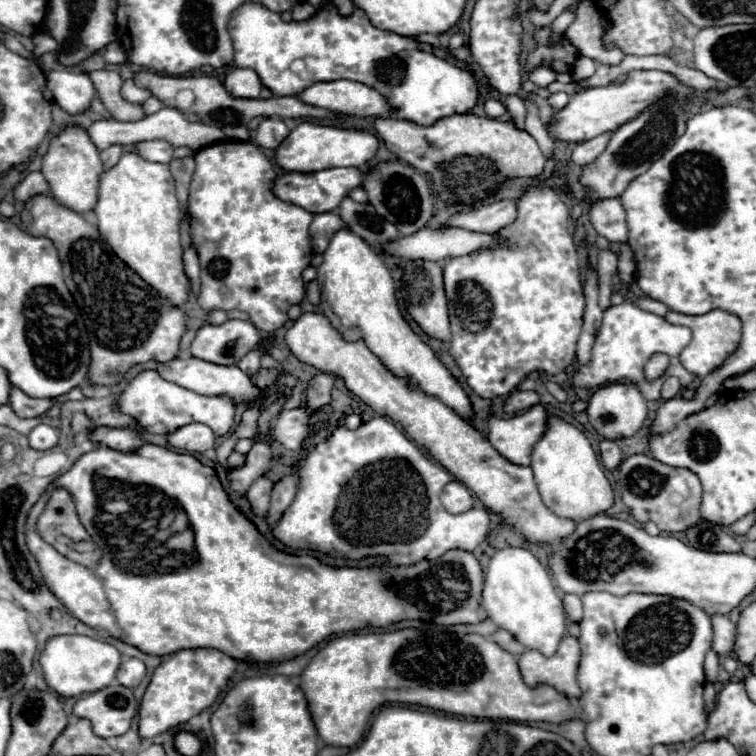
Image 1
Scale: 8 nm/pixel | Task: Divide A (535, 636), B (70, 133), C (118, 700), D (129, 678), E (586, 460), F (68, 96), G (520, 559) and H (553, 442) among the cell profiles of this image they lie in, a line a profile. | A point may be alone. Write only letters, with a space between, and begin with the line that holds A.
A G
B
C
D
E H
F

